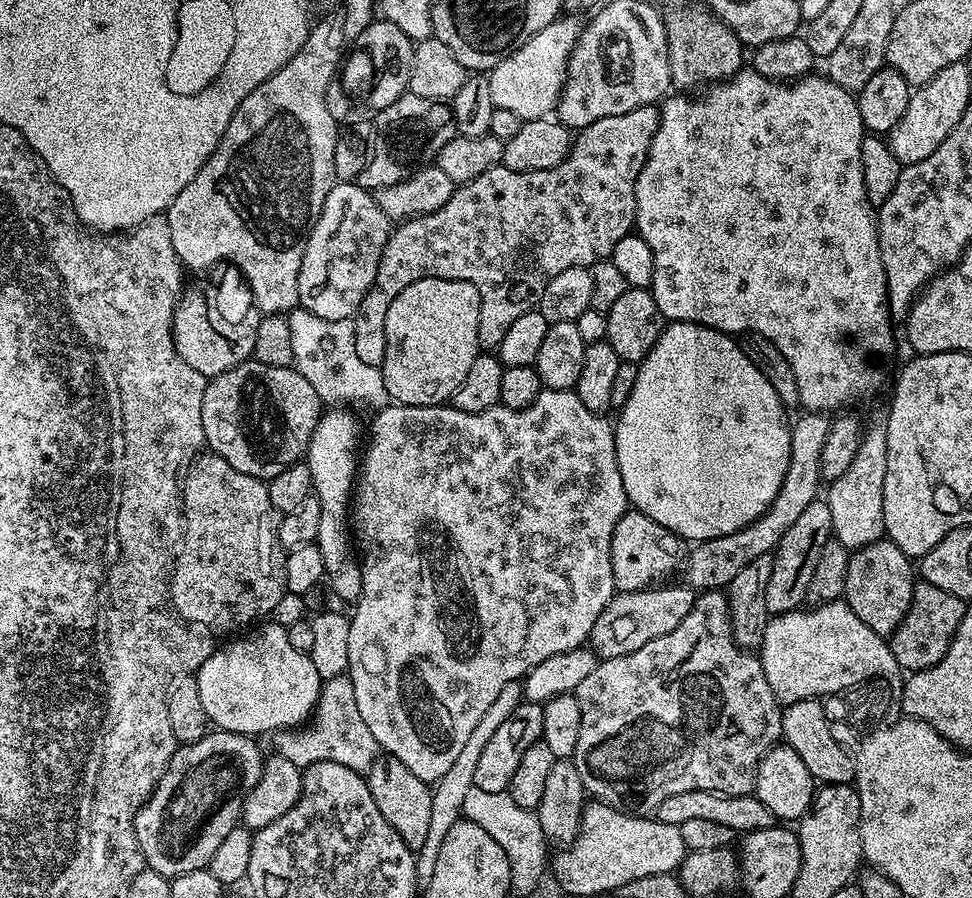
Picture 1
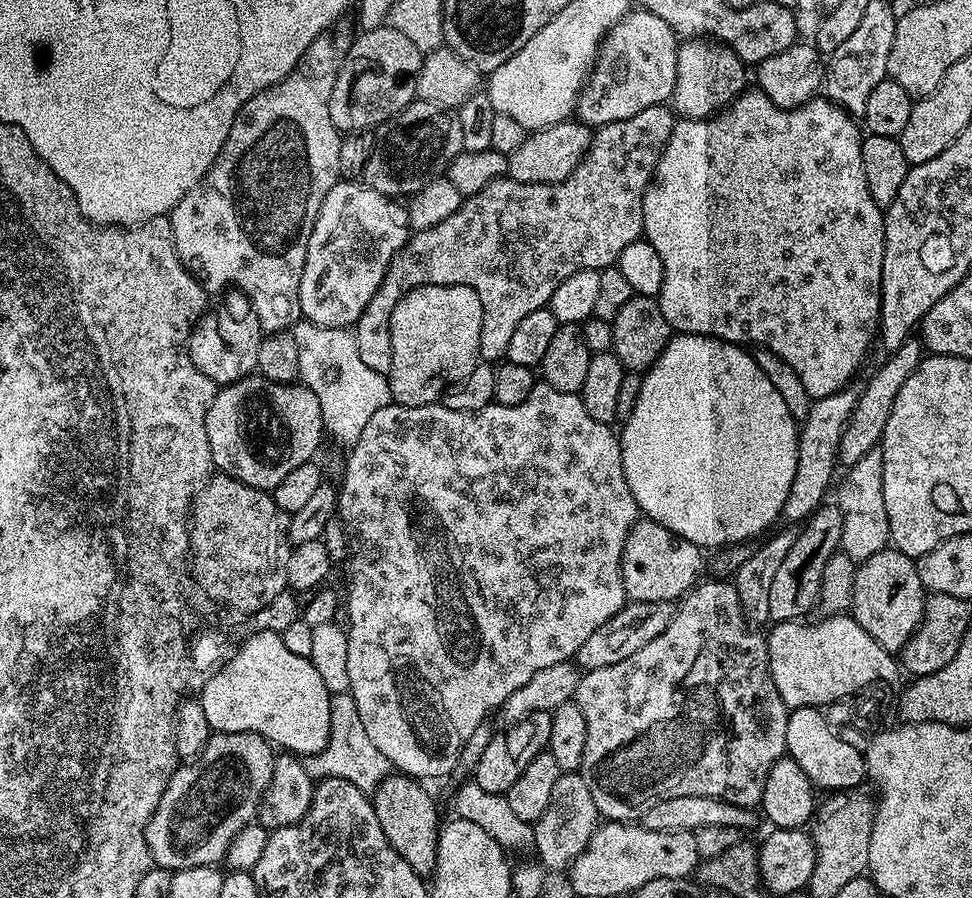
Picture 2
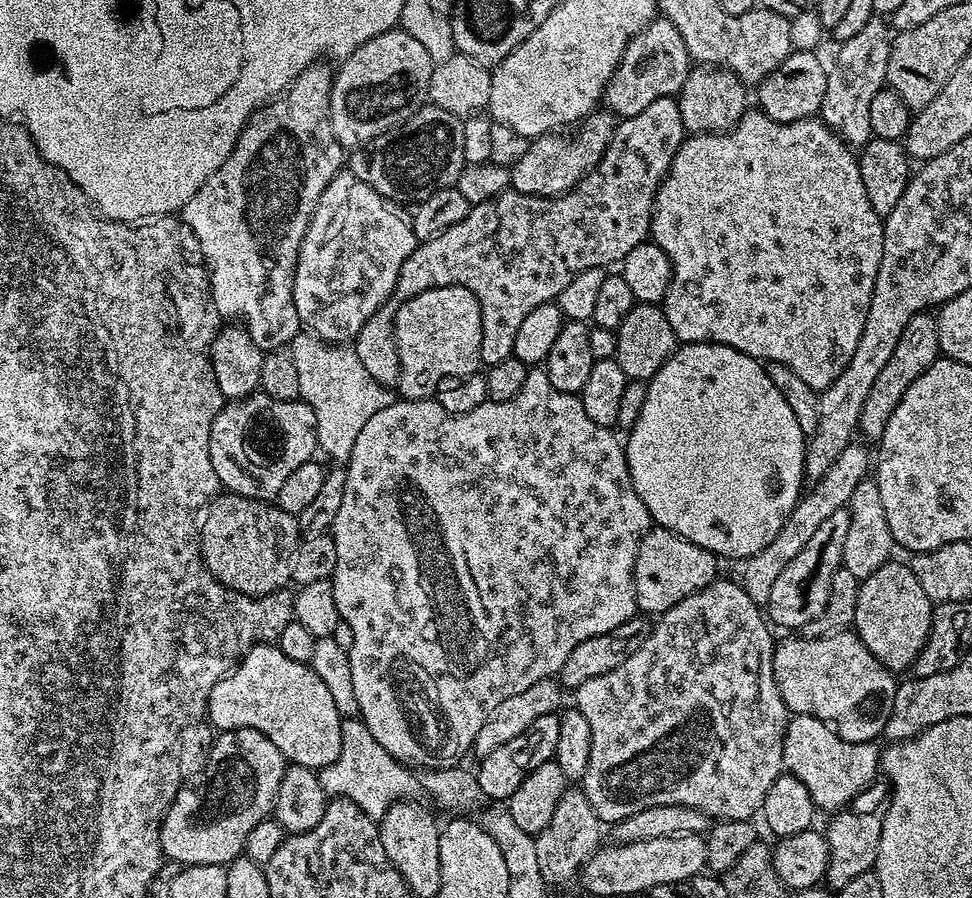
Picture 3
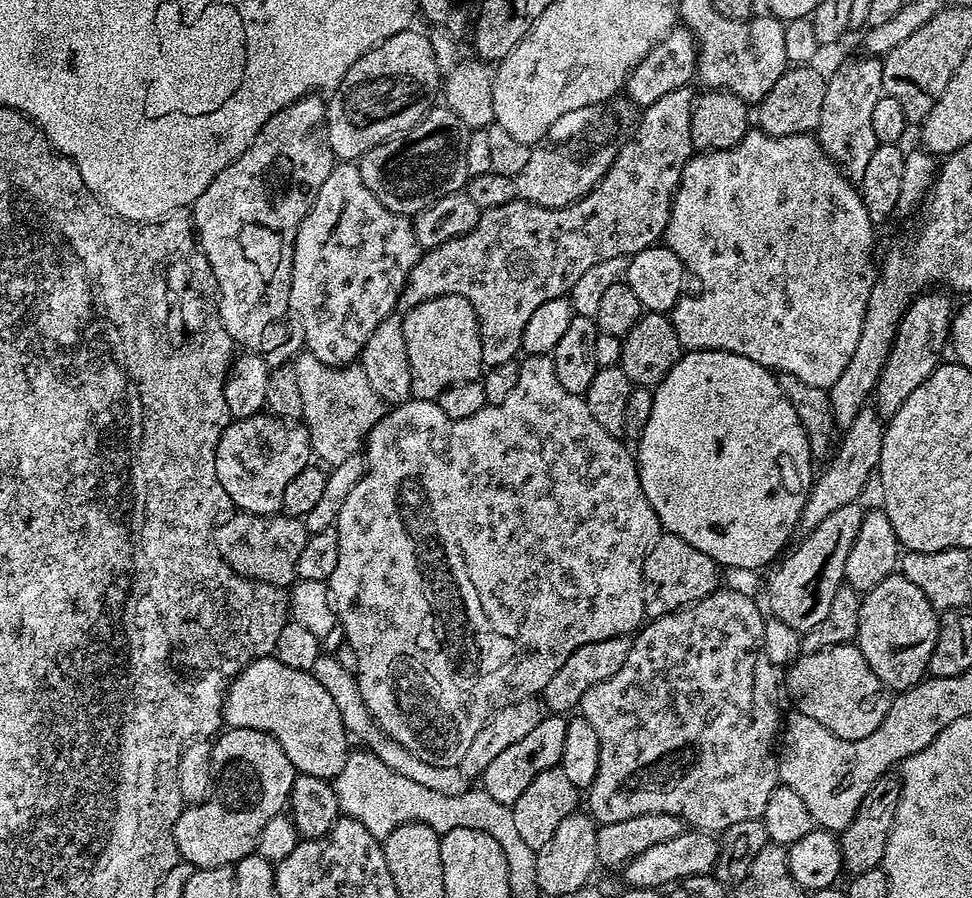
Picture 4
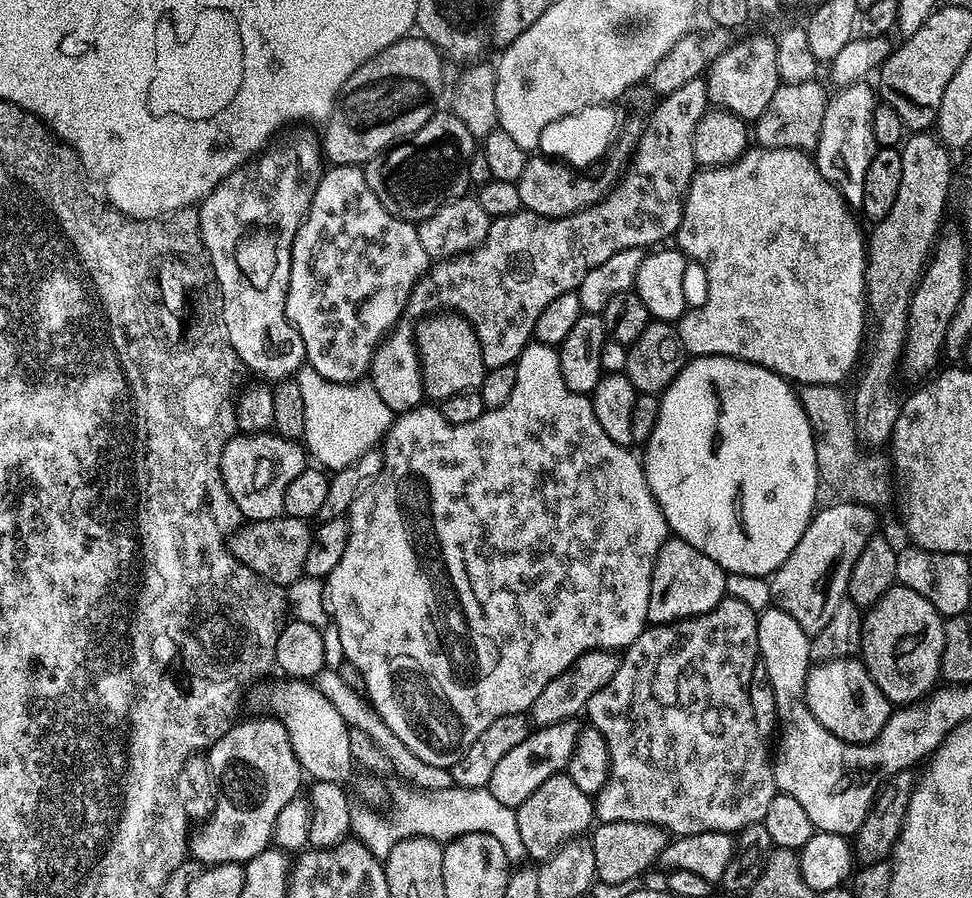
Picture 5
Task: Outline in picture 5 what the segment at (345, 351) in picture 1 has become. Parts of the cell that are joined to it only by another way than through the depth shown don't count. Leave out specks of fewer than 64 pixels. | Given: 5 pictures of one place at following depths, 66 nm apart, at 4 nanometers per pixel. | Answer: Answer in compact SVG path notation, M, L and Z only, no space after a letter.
M307 366L300 369L294 377L298 389L302 392L305 411L305 430L302 443L307 455L312 456L317 465L325 470L337 472L350 466L362 454L377 447L383 441L392 424L394 414L371 383L339 384L330 382L318 374L318 370Z

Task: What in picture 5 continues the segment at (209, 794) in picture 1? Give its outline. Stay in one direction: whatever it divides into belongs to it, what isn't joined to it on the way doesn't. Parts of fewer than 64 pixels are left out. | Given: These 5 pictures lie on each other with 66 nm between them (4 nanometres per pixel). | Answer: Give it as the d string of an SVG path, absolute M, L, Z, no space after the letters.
M280 719L244 720L232 725L232 728L218 738L207 749L208 765L213 773L224 772L222 791L216 797L216 808L207 820L199 825L200 828L191 833L190 856L200 861L201 865L210 864L244 864L250 858L262 854L272 844L274 822L278 822L278 814L282 814L282 806L286 802L297 799L300 788L302 771L298 758L287 736L286 726Z

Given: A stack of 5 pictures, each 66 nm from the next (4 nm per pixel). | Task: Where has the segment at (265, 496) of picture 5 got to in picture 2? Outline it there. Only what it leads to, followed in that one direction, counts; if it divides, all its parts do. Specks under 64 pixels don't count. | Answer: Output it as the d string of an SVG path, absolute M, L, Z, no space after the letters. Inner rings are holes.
M259 374L247 376L233 384L225 384L219 389L210 402L210 410L206 414L206 438L210 442L212 463L223 475L232 476L238 482L246 482L246 486L254 486L271 490L294 470L294 466L302 466L313 459L312 456L320 448L320 439L325 439L322 406L318 406L318 398L303 383L293 382L277 384L265 380ZM274 427L280 436L264 436L268 428Z

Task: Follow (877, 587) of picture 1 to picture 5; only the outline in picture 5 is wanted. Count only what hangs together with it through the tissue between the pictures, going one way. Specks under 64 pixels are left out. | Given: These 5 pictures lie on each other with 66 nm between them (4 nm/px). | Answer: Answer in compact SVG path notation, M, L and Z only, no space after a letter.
M895 583L863 613L863 618L859 655L878 690L893 706L923 700L941 679L945 617L922 594Z

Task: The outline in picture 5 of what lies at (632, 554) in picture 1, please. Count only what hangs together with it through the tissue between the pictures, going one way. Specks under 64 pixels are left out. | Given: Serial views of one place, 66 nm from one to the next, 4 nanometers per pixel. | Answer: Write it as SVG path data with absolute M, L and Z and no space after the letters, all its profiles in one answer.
M669 538L662 550L658 550L650 578L648 624L673 624L679 620L689 620L692 616L701 616L714 610L726 593L727 575L714 562L714 558L706 558L706 554L702 554L702 550L694 550L690 542Z

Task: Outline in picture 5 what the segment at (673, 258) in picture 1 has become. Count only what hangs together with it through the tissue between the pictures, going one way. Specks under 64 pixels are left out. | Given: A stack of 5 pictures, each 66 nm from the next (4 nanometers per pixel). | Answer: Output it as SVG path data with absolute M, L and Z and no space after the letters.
M759 146L749 147L748 151L743 156L739 156L733 164L727 164L721 168L700 168L696 175L693 176L688 193L684 199L684 213L682 214L682 222L678 226L674 237L675 247L679 248L689 261L696 262L701 260L704 263L704 276L708 279L708 293L704 296L704 304L700 304L696 309L685 311L684 315L680 317L676 324L678 330L678 338L682 338L682 346L685 353L689 357L694 356L733 356L736 360L745 360L751 364L762 366L771 372L777 372L779 376L783 376L785 380L791 382L793 385L799 386L802 384L834 384L837 386L843 385L844 379L848 376L848 371L857 367L858 361L862 356L862 343L866 338L866 297L868 291L866 290L866 266L868 265L868 246L866 243L866 232L860 229L860 224L856 221L857 213L848 207L848 203L842 198L833 184L826 182L826 178L822 178L822 174L816 169L813 157L807 151L799 148L761 148Z

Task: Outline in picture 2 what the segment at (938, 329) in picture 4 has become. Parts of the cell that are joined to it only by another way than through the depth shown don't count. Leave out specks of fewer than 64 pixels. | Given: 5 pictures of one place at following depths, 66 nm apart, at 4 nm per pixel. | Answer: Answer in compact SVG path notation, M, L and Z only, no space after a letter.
M910 338L898 346L898 350L887 353L884 365L873 374L868 380L868 385L860 388L860 397L842 430L842 442L838 460L845 469L852 468L862 454L870 454L884 437L886 422L890 422L890 410L894 410L894 398L898 398L898 390L906 383L906 378L914 374L914 370L924 359L926 349L919 339Z

